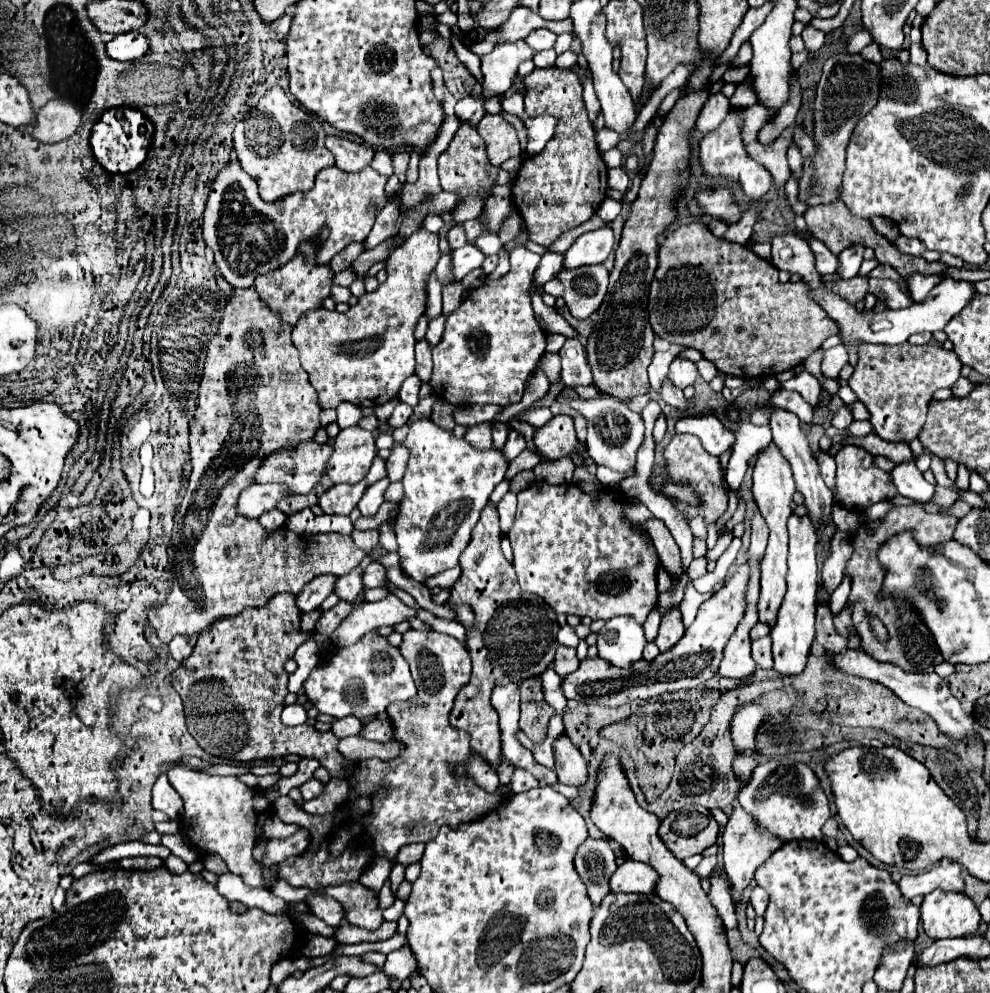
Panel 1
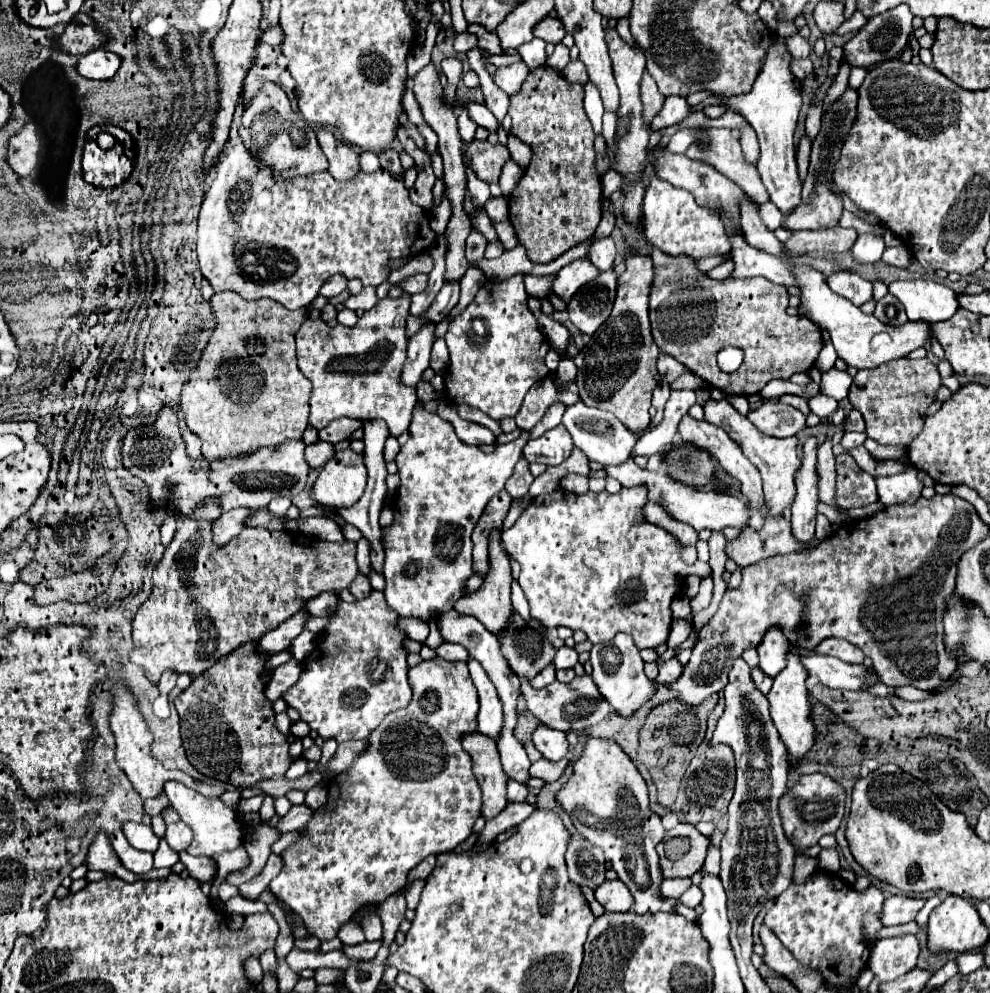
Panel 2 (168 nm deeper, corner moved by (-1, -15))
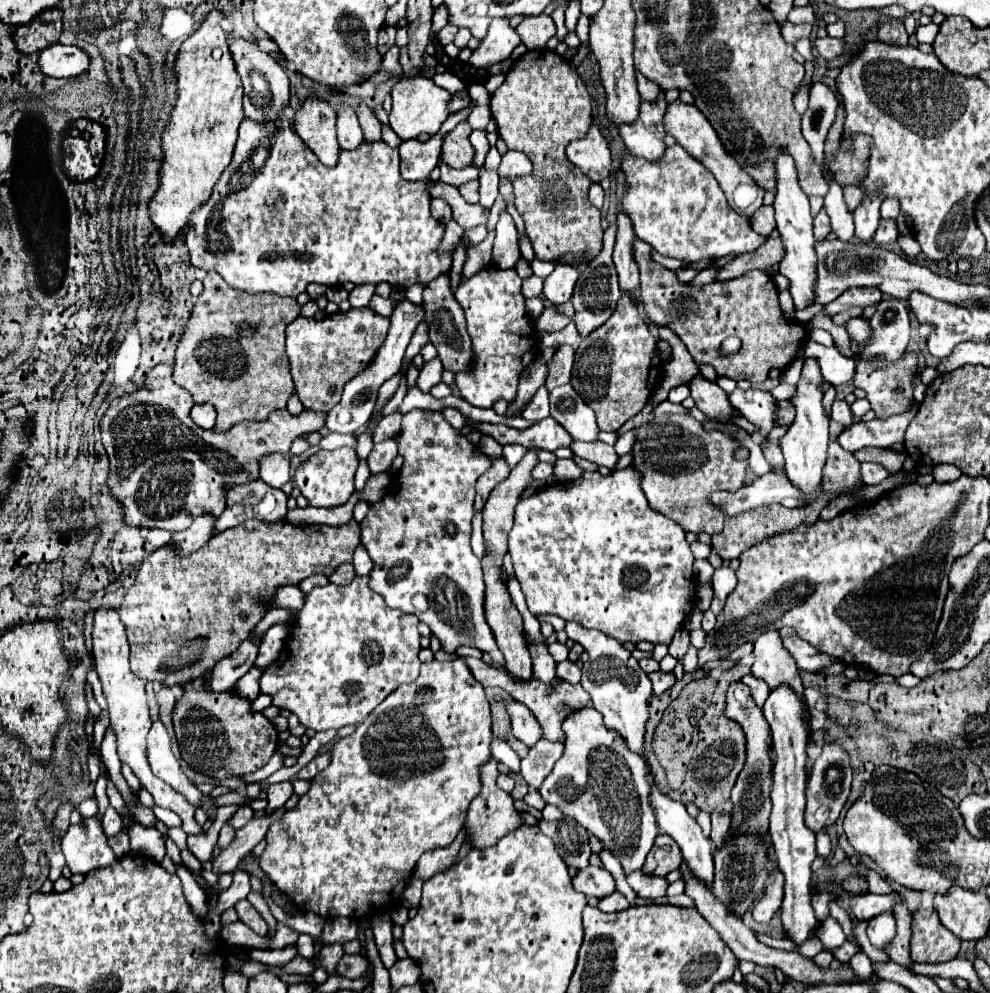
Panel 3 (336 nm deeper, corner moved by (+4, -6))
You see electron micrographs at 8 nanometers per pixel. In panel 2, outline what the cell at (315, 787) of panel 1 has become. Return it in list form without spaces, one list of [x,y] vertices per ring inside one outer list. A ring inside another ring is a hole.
[[[294,805],[284,817],[282,817],[282,821],[278,823],[278,831],[282,831],[282,833],[286,833],[286,831],[296,831],[296,829],[302,829],[304,827],[304,823],[308,823],[308,819],[310,819],[310,815],[312,815],[312,809],[308,807],[308,805]]]

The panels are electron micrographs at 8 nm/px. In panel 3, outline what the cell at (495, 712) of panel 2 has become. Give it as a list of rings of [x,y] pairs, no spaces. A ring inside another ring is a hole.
[[[493,738],[493,744],[491,744],[491,752],[493,752],[493,758],[497,762],[503,762],[505,766],[509,766],[509,770],[513,774],[519,774],[519,756],[507,746],[507,742],[499,740],[499,738]]]

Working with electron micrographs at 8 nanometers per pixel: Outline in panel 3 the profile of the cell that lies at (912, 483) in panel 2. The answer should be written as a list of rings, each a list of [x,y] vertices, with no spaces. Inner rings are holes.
[[[863,462],[861,464],[861,480],[865,484],[881,484],[887,476],[889,476],[889,472],[877,462]]]

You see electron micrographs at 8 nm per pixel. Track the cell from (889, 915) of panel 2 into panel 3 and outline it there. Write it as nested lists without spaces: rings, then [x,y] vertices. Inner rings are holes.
[[[863,894],[855,896],[849,904],[849,912],[855,920],[863,922],[867,918],[873,918],[885,910],[893,910],[895,902],[903,900],[899,894],[889,894],[889,896],[877,896],[877,894]]]

